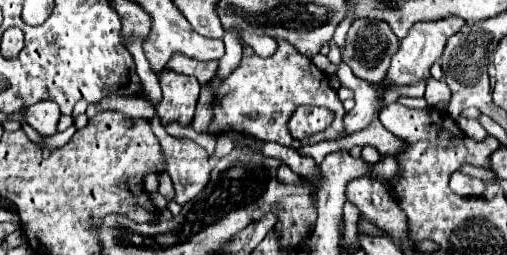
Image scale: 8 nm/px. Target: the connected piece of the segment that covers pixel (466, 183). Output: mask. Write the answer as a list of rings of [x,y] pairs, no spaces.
[[[454,172],[452,178],[450,178],[450,188],[460,194],[460,196],[478,196],[482,194],[484,190],[484,182],[480,182],[478,178],[472,178],[472,176],[466,176],[462,172]]]

